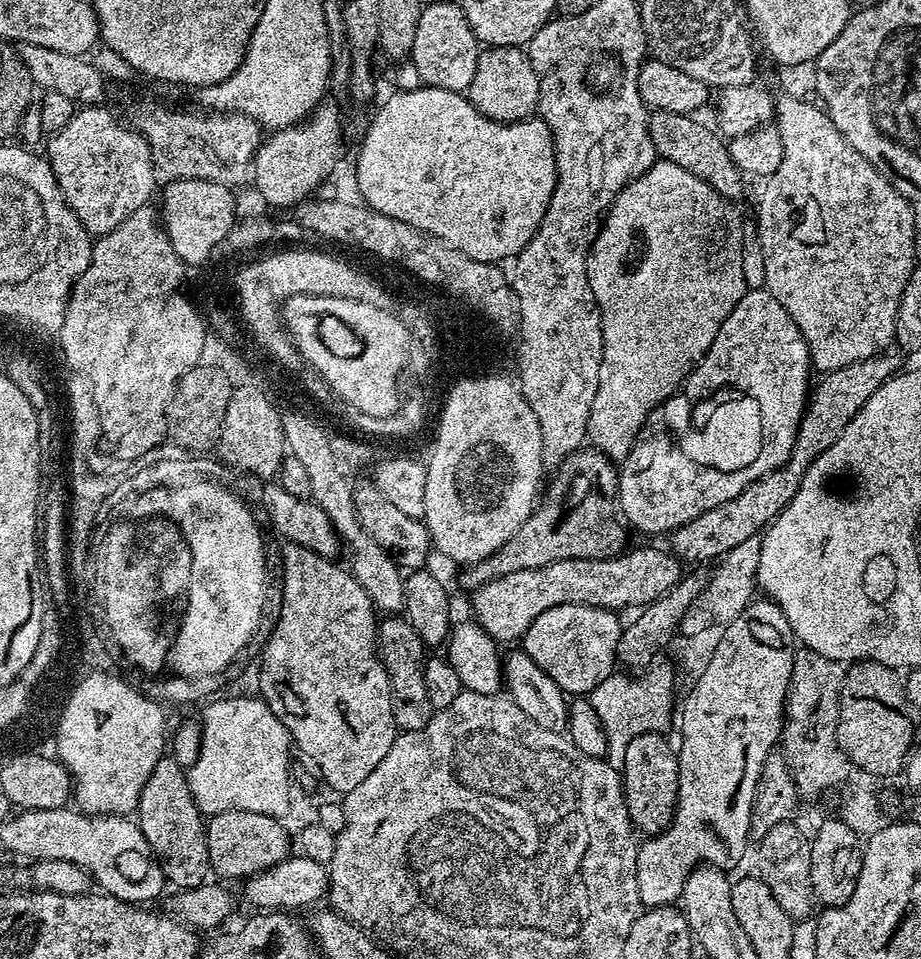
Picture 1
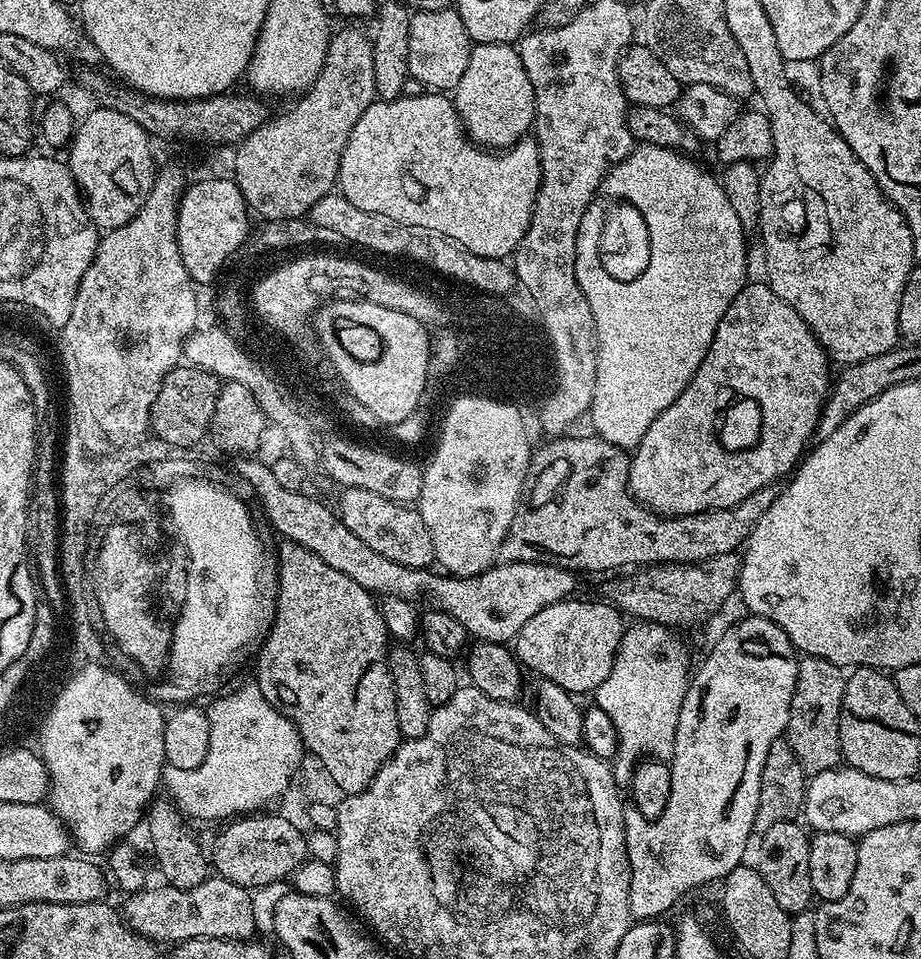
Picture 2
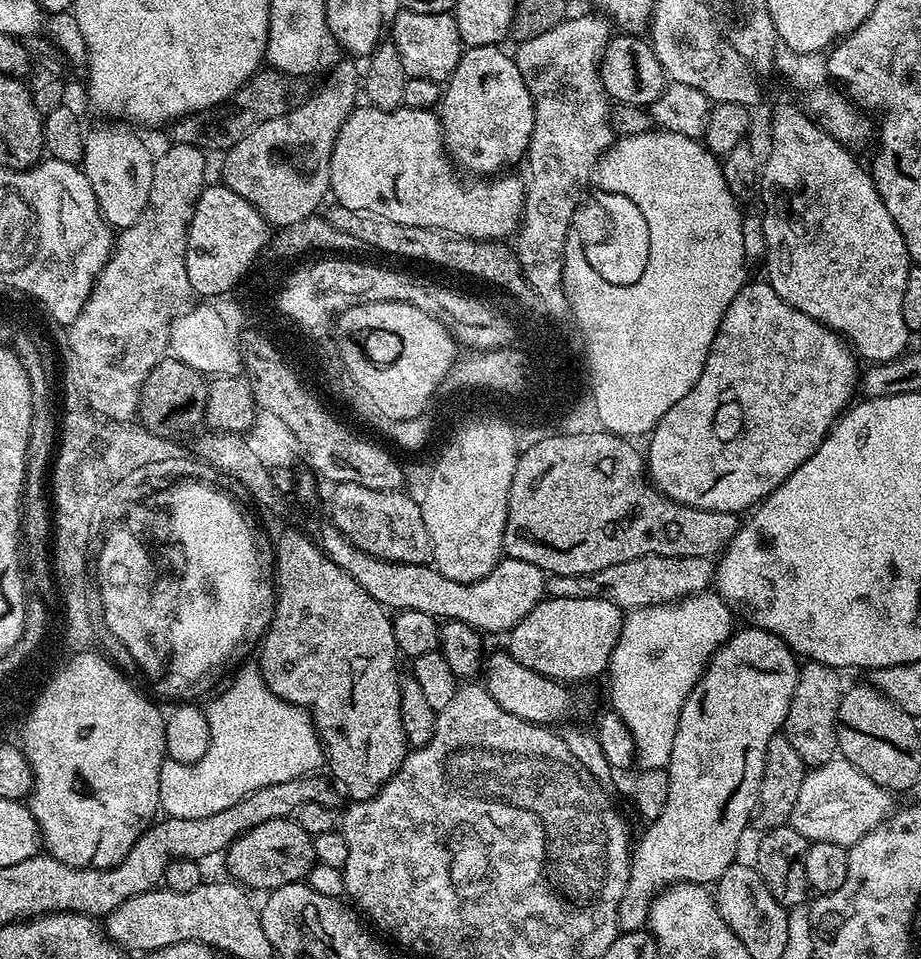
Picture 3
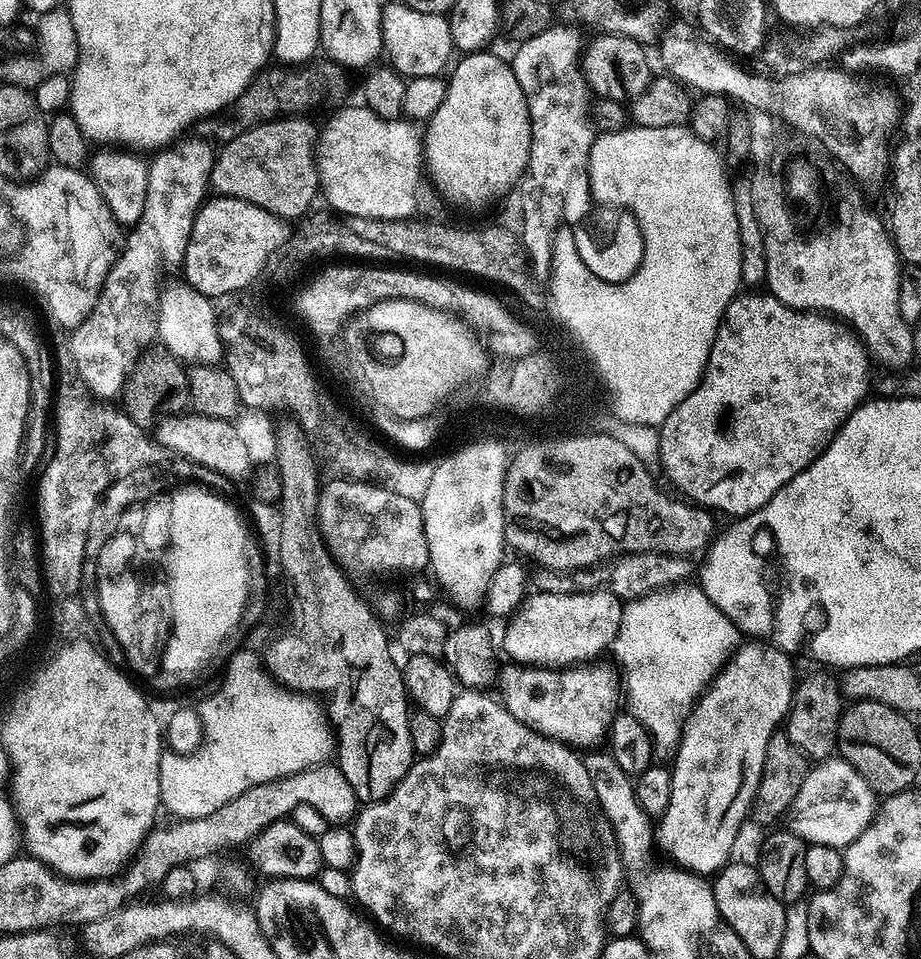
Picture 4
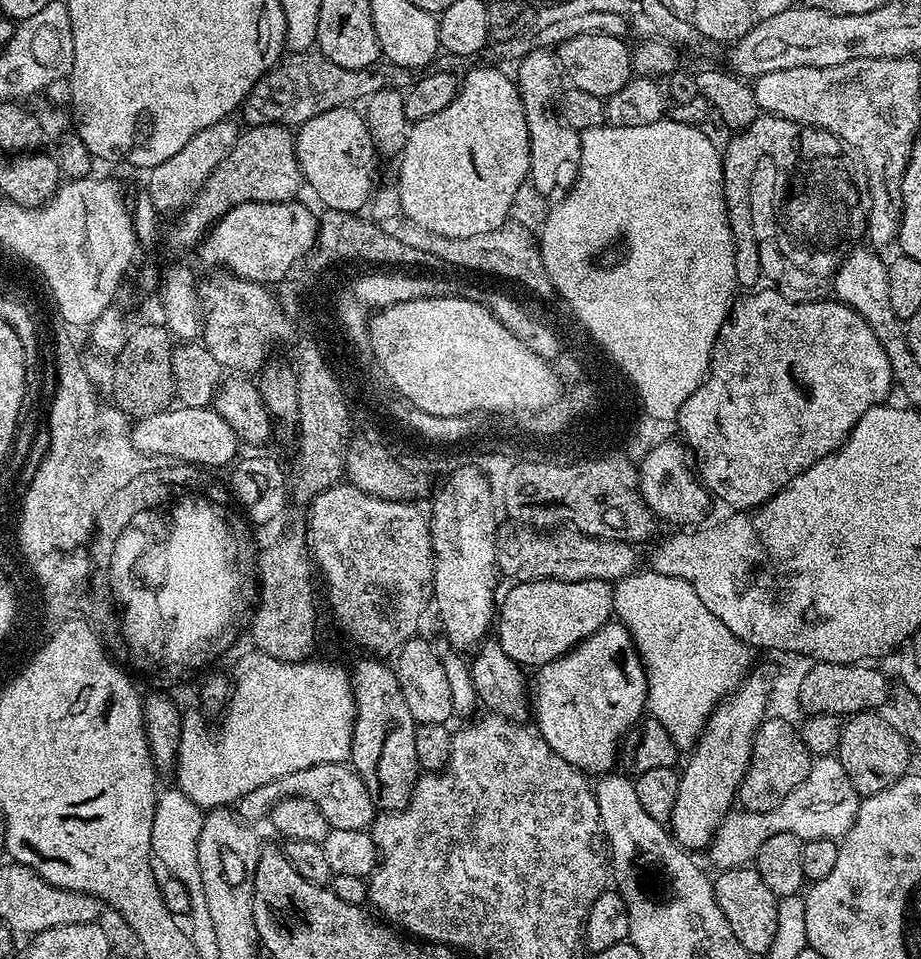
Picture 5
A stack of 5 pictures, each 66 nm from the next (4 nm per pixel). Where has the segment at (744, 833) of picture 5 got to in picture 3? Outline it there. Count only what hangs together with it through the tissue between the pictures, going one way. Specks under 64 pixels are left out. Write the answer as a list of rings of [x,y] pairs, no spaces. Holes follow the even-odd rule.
[[[833,758],[817,764],[805,775],[798,802],[794,802],[790,826],[808,841],[821,840],[851,846],[874,830],[893,811],[893,793],[870,782],[849,760]]]

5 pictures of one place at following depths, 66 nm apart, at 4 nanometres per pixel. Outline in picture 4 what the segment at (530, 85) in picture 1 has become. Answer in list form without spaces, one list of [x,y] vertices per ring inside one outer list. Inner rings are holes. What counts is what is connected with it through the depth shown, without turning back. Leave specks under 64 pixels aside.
[[[481,50],[469,52],[461,55],[455,61],[451,69],[452,77],[447,77],[447,88],[445,90],[445,101],[442,102],[438,110],[426,121],[428,129],[422,132],[422,160],[428,163],[428,176],[432,179],[432,184],[449,200],[452,204],[457,204],[460,208],[488,208],[495,200],[500,200],[508,191],[515,189],[519,185],[520,178],[523,176],[528,159],[530,158],[530,110],[526,106],[526,94],[522,94],[522,86],[518,86],[518,78],[514,78],[514,70],[507,59],[495,56],[492,50]]]

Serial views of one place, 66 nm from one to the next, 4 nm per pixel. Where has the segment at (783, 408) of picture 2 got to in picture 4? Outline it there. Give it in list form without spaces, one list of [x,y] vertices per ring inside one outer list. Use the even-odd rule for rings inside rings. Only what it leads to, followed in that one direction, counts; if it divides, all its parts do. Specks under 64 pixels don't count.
[[[755,291],[746,292],[737,294],[730,302],[730,306],[726,306],[724,317],[712,343],[708,365],[704,367],[704,374],[699,384],[658,428],[660,432],[659,465],[664,466],[664,470],[672,479],[673,484],[686,495],[682,496],[691,503],[701,508],[707,508],[713,513],[725,512],[728,518],[743,518],[749,516],[754,510],[766,506],[768,499],[774,494],[778,494],[778,490],[782,490],[782,486],[786,486],[786,482],[790,482],[790,478],[794,478],[799,472],[806,470],[806,466],[810,466],[810,462],[814,462],[824,453],[828,443],[835,438],[849,414],[864,403],[869,395],[868,383],[872,380],[872,368],[874,369],[868,349],[864,347],[860,337],[852,331],[849,325],[841,322],[837,317],[823,312],[805,312],[799,308],[791,308],[780,301],[777,296],[771,294],[755,296],[752,293]]]

